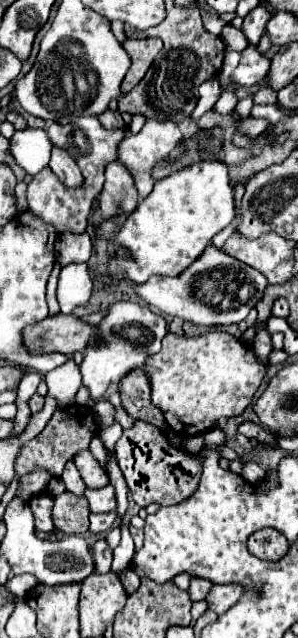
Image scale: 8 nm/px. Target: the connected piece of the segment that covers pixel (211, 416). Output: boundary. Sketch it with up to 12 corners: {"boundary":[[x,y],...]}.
{"boundary":[[166,332],[144,362],[180,438],[240,416],[266,376],[226,332]]}

